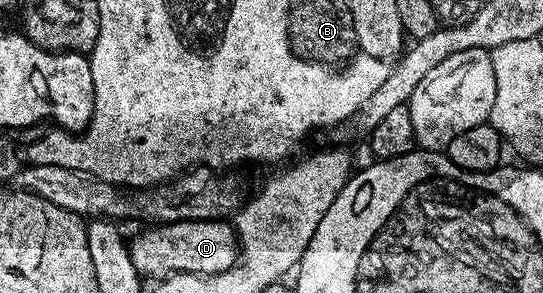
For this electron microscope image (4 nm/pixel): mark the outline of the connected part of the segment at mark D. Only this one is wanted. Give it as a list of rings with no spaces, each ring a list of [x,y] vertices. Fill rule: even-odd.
[[[186,220],[184,222],[171,222],[168,224],[157,224],[152,228],[154,230],[145,230],[137,239],[132,239],[129,242],[129,252],[131,254],[131,260],[135,264],[135,268],[143,276],[149,276],[149,274],[161,274],[157,276],[165,276],[170,272],[176,272],[178,274],[218,274],[219,272],[227,272],[237,263],[239,257],[239,239],[235,233],[234,227],[232,225],[228,226],[228,221],[225,220],[210,220],[208,222],[194,222],[192,220]]]

